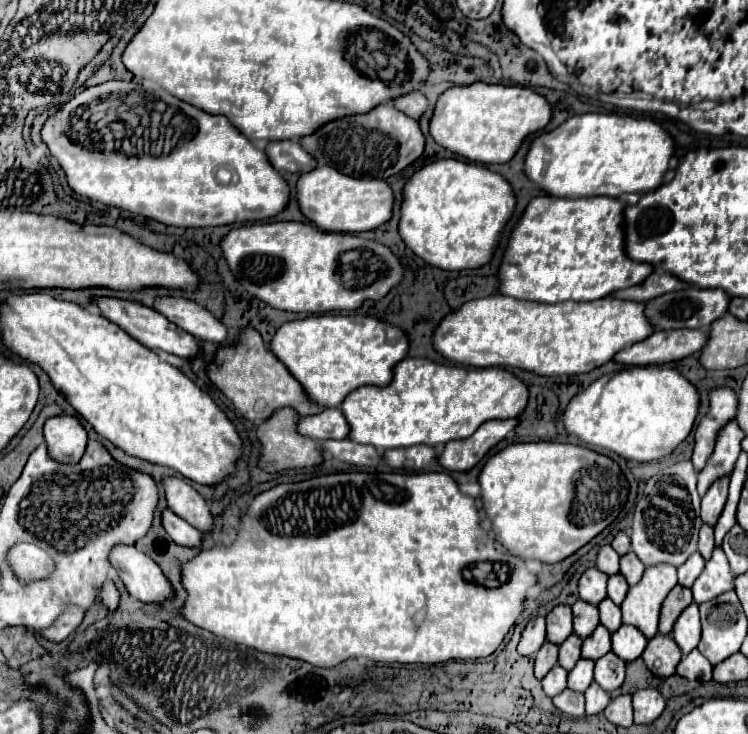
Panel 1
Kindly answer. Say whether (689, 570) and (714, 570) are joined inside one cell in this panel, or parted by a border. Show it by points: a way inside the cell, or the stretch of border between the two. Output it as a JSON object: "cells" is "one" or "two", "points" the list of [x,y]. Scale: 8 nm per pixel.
{"cells":"two","points":[[691,588],[693,581],[696,580],[696,578],[702,573],[702,570],[705,566],[705,560]]}

